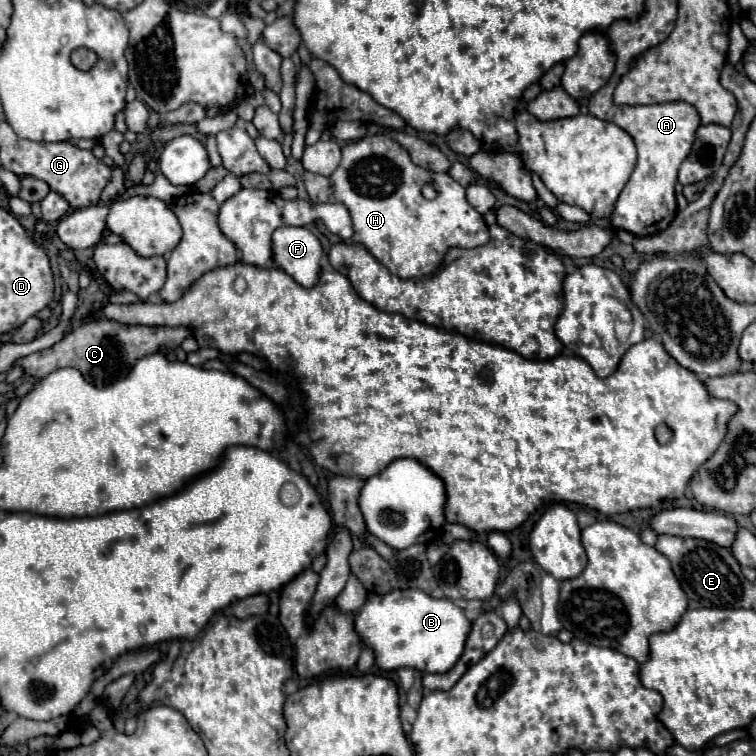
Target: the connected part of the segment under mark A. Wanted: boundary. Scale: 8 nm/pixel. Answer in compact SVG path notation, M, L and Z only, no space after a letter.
M615 73L605 86L592 94L588 110L592 116L614 122L622 130L626 130L636 144L638 164L620 192L614 210L610 214L610 224L618 230L626 230L634 236L652 236L668 228L668 224L676 216L676 198L674 184L676 174L682 160L688 156L694 140L694 132L700 126L700 116L696 108L688 102L662 102L652 106L616 106L613 102L613 92L620 81Z

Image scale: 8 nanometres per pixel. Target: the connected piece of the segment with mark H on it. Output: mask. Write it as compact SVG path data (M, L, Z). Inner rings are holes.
M388 134L364 136L346 144L342 162L330 178L304 172L312 204L344 204L354 226L354 236L348 242L362 244L398 278L428 276L438 268L448 248L476 248L490 240L482 214L466 200L464 186L454 186L454 182L450 174L424 172ZM426 184L436 188L438 196L434 200L426 200L420 194Z

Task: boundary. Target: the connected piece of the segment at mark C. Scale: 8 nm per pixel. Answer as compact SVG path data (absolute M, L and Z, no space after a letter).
M92 320L88 324L80 324L78 328L74 328L74 332L70 332L68 336L64 336L60 342L56 342L54 346L42 350L42 352L34 352L28 354L24 358L18 358L14 362L14 366L22 366L24 374L34 376L36 380L44 378L44 370L46 376L52 374L54 370L62 368L76 368L82 372L82 376L102 388L108 386L124 376L128 376L128 372L134 368L134 364L150 354L160 352L160 348L166 350L166 354L176 352L176 348L180 348L182 340L190 336L190 330L184 328L150 328L150 326L124 326L120 322L114 320Z

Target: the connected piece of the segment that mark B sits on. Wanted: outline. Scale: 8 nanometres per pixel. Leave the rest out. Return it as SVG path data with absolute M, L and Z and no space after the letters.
M406 588L388 594L368 594L364 606L354 616L354 628L360 642L374 650L380 670L412 668L418 672L444 674L462 656L470 620L462 608L454 606L448 598L436 600L416 588Z

